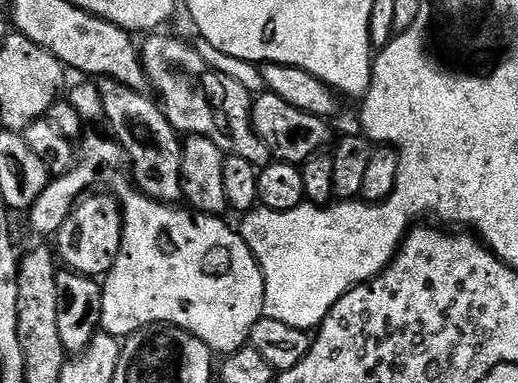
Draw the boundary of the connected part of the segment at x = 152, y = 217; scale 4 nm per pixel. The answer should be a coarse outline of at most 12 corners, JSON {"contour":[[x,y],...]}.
{"contour":[[133,191],[101,329],[246,348],[265,276],[220,216]]}

